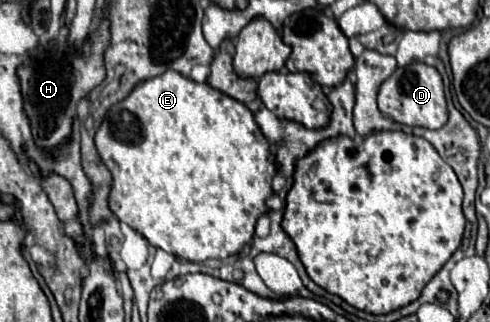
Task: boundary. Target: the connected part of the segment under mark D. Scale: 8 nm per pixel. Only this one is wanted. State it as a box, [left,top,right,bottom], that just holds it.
[379,63,447,129]

